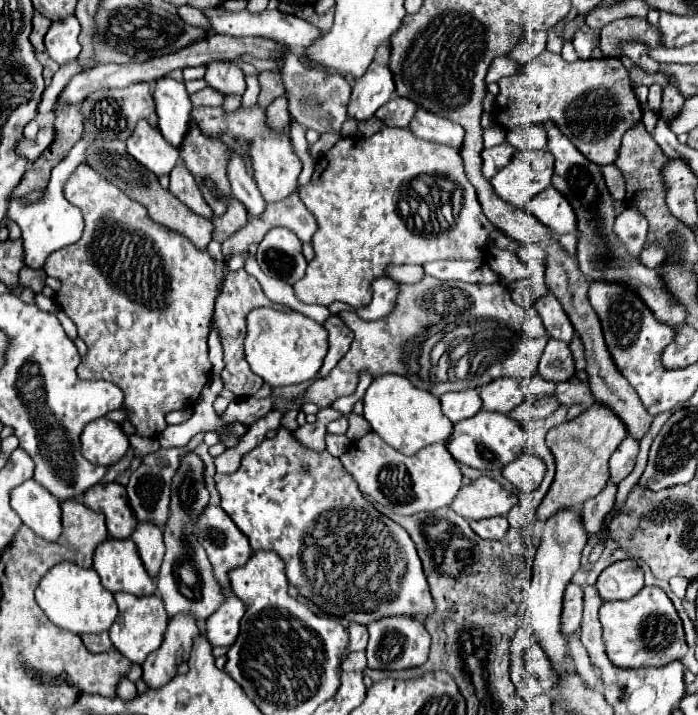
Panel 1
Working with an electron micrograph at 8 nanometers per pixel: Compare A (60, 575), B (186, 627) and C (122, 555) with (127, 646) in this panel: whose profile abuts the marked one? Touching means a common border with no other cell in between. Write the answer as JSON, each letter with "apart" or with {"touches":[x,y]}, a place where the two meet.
{"A":{"touches":[117,612]},"B":{"touches":[160,643]},"C":{"touches":[135,594]}}

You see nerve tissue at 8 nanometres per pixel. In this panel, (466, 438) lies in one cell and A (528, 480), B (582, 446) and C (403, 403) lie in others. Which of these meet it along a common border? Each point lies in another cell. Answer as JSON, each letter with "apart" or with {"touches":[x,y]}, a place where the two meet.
{"A":{"touches":[510,461]},"B":"apart","C":{"touches":[450,434]}}

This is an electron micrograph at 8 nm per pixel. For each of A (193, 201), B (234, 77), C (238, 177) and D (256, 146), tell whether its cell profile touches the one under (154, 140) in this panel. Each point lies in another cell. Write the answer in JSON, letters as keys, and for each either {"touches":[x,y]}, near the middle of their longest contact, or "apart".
{"A":{"touches":[174,166]},"B":"apart","C":"apart","D":"apart"}

